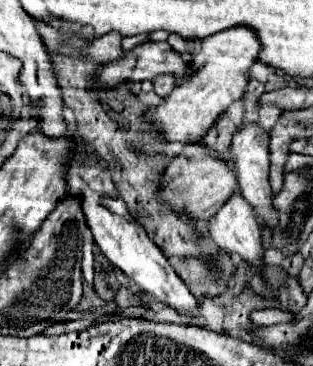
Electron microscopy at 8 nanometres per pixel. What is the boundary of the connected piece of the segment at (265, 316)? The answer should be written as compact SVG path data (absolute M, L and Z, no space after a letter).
M264 308L264 310L254 310L250 314L250 320L256 326L270 326L270 324L278 324L284 320L290 320L290 312L282 312L282 310L274 310L274 308Z

